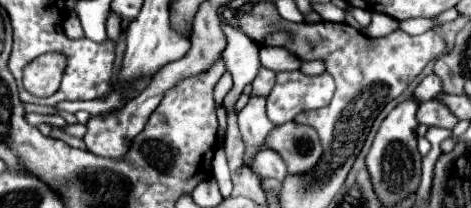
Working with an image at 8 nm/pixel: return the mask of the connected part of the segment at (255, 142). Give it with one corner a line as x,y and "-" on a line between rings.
251,96
247,106
239,112
239,130
245,142
245,156
243,156
245,164
249,164
249,160
253,158
253,152
259,152
271,128
275,128
275,124
265,114
265,98

